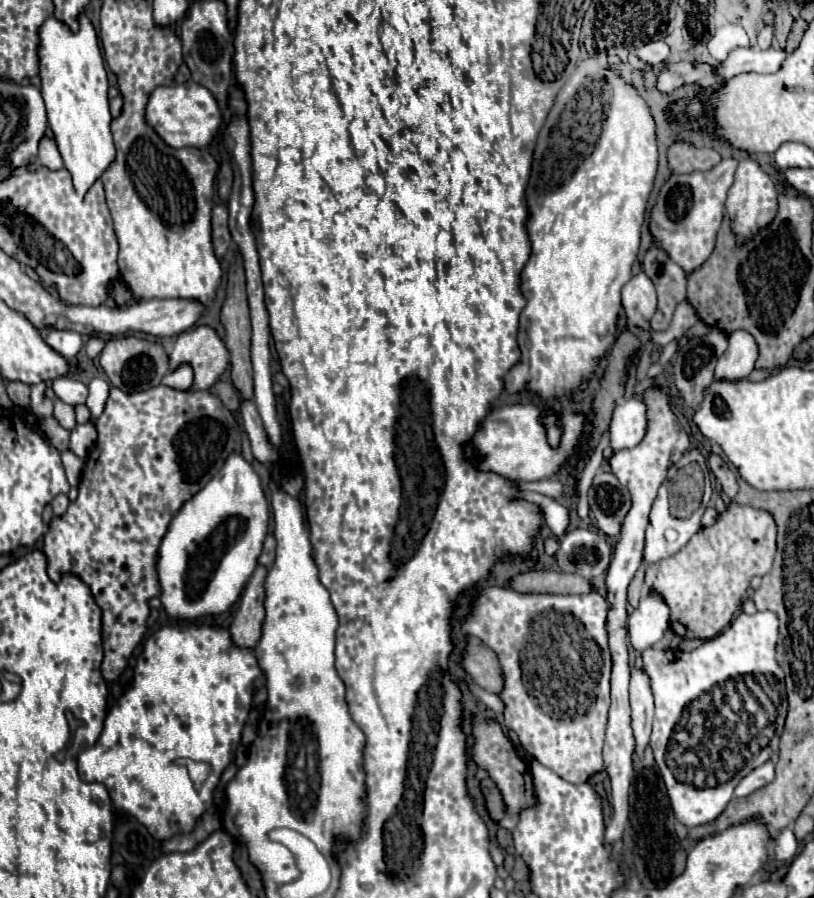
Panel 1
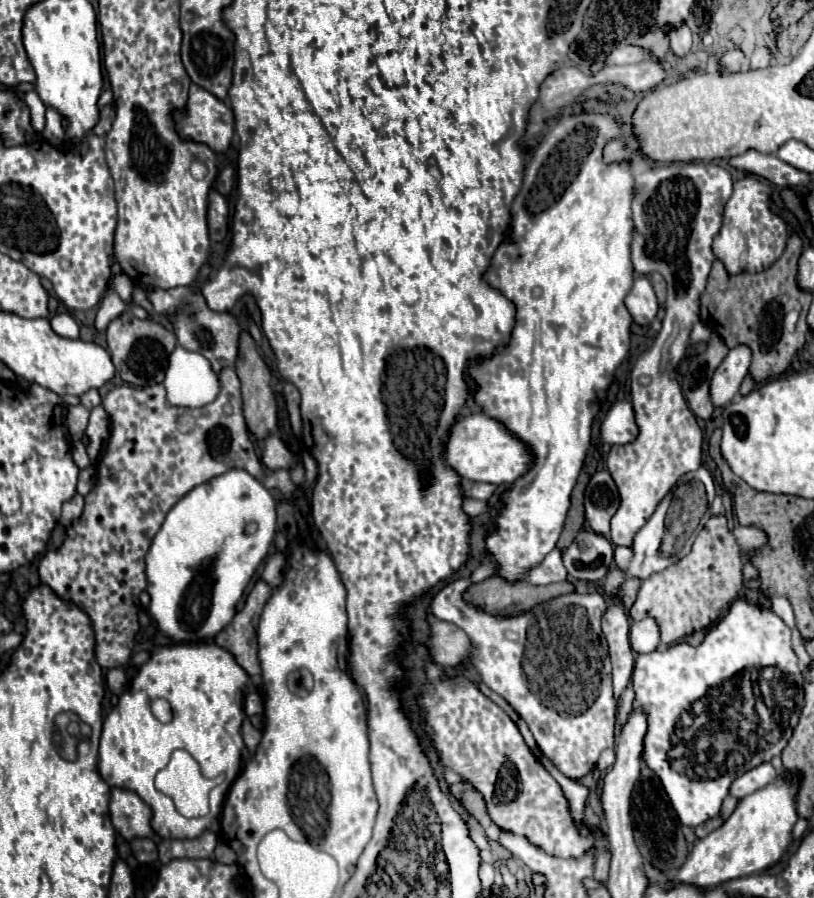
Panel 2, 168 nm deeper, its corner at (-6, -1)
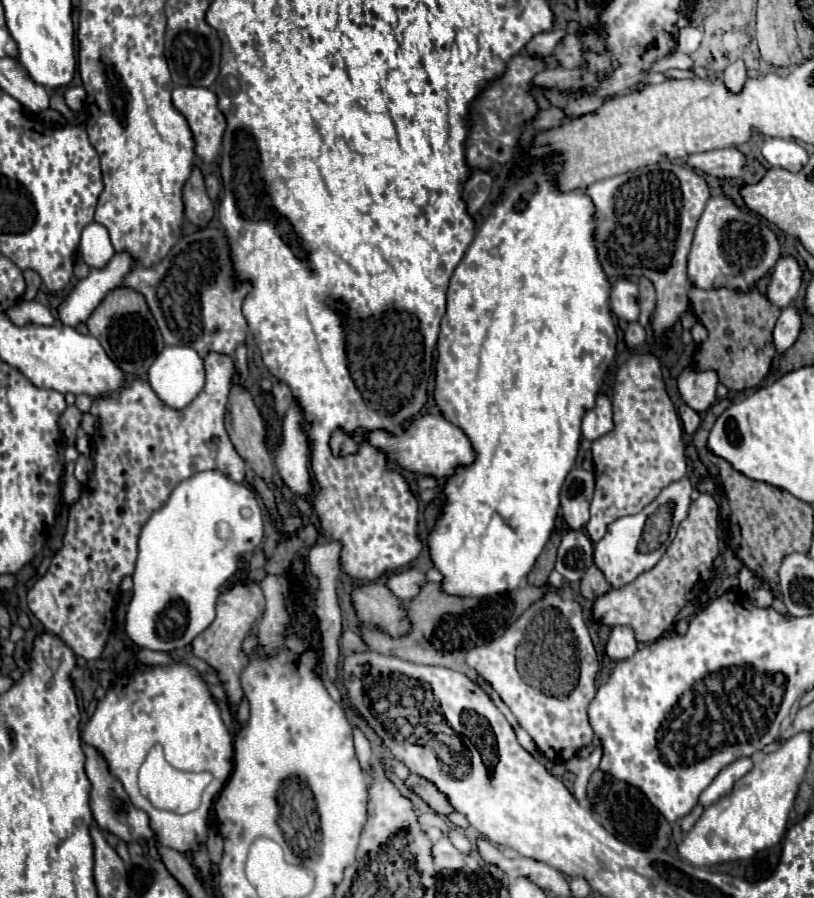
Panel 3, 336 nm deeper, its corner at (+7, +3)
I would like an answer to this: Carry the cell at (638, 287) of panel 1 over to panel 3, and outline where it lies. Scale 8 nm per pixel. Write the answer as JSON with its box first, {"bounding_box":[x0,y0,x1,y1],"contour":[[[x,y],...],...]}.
{"bounding_box":[610,278,638,320],"contour":[[[620,278],[612,288],[610,308],[620,320],[638,320],[638,286],[628,278]]]}

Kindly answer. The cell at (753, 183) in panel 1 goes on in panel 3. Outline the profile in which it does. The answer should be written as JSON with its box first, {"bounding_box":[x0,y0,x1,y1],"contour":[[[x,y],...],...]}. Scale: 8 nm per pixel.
{"bounding_box":[688,196,780,288],"contour":[[[712,196],[698,220],[692,250],[688,256],[688,276],[698,288],[748,288],[766,276],[780,258],[780,244],[774,232],[758,216],[742,212],[728,196]]]}

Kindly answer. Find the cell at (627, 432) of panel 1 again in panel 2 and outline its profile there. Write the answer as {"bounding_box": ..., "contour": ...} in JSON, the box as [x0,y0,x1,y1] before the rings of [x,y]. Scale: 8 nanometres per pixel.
{"bounding_box":[601,402,637,444],"contour":[[[617,402],[601,422],[601,440],[607,444],[627,444],[637,436],[633,410],[629,402]]]}

